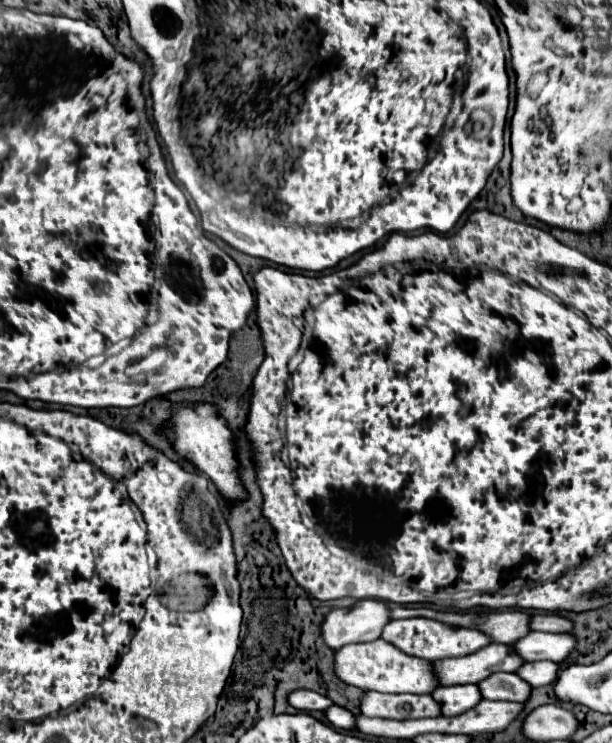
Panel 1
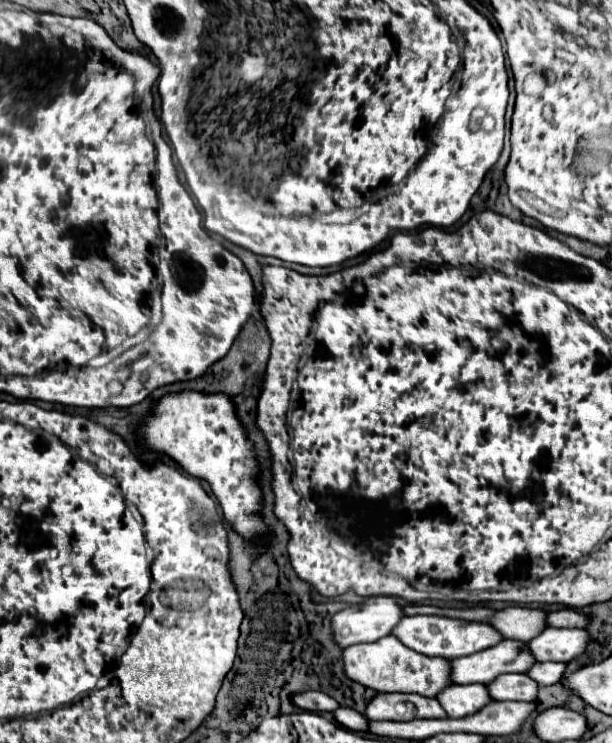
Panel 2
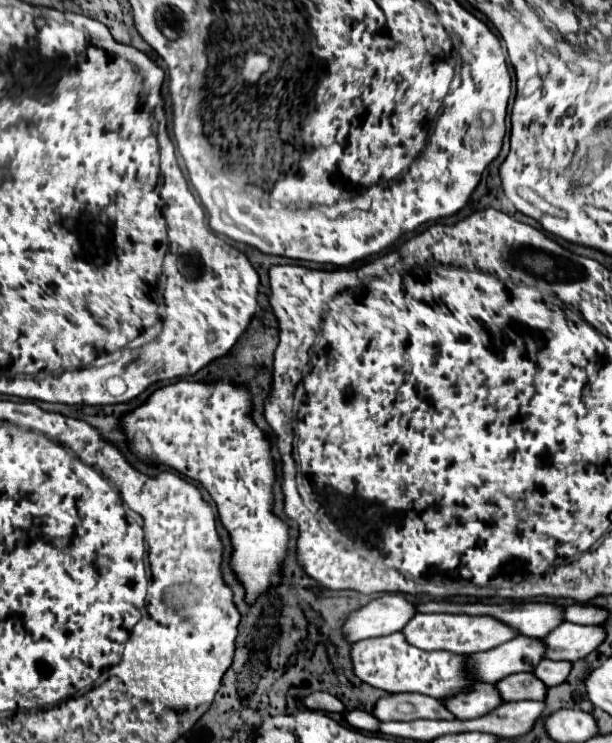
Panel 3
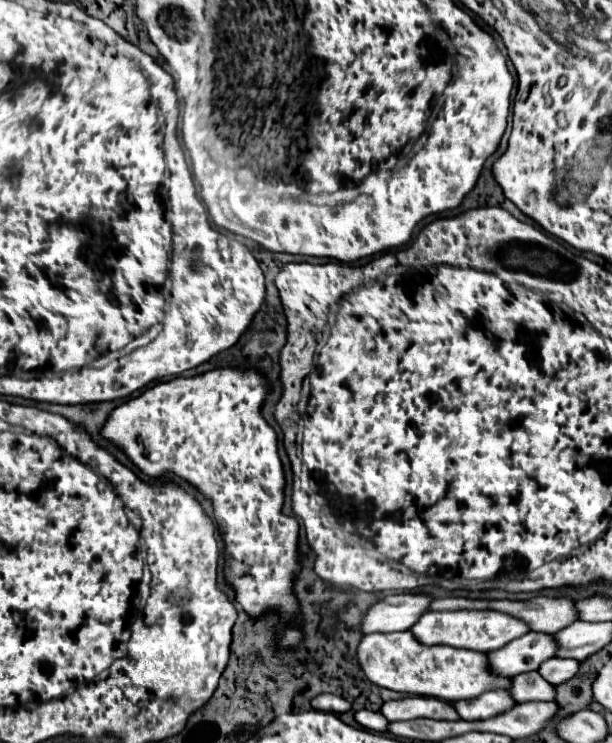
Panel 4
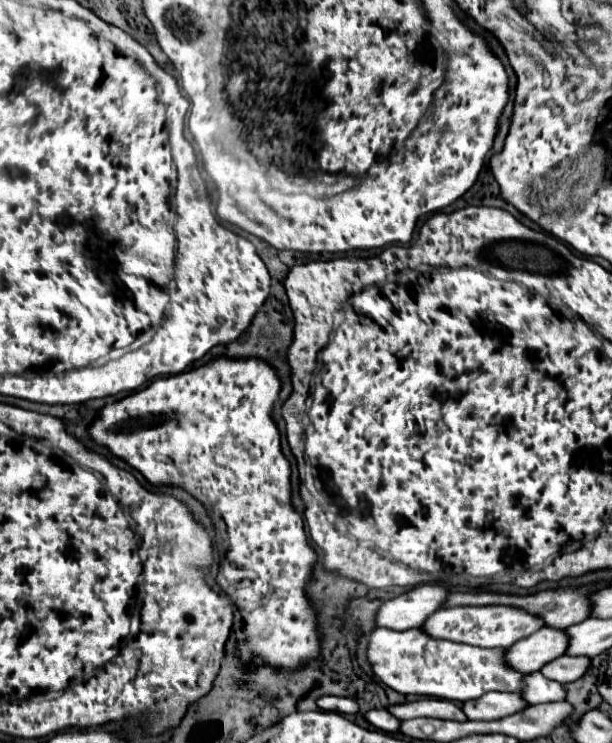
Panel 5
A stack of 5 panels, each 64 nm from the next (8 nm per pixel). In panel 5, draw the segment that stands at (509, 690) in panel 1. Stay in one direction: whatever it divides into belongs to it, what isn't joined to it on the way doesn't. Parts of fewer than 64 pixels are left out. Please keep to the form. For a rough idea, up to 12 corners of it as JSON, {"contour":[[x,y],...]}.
{"contour":[[542,672],[526,676],[522,698],[528,704],[544,704],[566,698],[560,682]]}

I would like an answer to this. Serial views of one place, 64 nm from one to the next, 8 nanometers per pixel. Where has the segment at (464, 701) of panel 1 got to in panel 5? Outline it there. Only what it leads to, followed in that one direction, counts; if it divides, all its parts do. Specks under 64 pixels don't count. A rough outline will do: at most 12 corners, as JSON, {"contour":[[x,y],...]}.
{"contour":[[488,692],[464,702],[468,720],[512,716],[528,704],[520,694]]}

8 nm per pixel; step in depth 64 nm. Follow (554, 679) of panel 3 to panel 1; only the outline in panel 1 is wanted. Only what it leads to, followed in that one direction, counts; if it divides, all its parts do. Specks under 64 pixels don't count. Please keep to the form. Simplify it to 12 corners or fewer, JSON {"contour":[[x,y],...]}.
{"contour":[[526,662],[516,674],[532,686],[556,680],[556,662]]}

